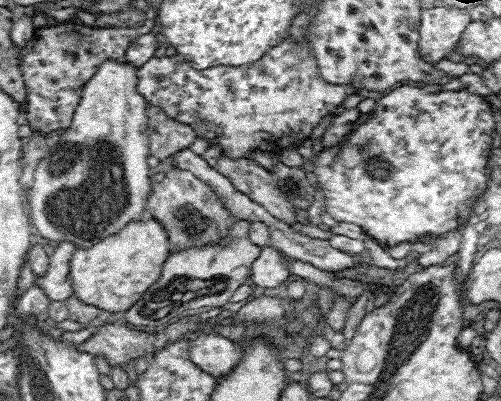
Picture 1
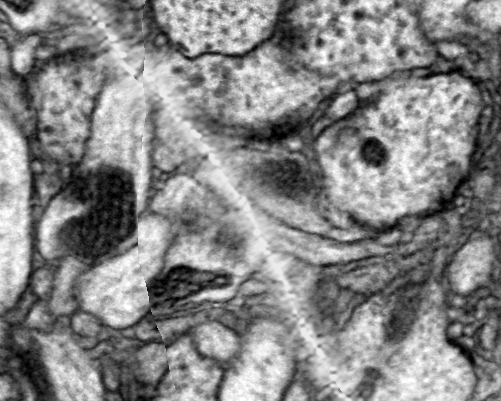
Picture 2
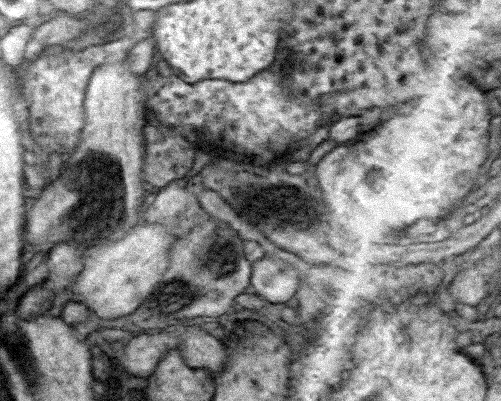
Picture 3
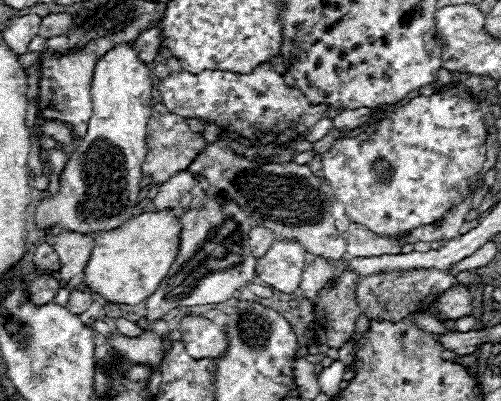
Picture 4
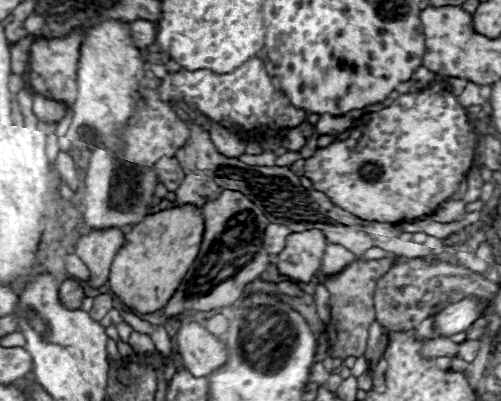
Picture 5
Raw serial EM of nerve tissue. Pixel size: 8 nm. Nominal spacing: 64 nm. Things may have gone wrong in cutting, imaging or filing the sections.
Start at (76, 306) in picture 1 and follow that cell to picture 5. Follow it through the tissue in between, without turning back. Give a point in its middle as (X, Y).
(102, 305)

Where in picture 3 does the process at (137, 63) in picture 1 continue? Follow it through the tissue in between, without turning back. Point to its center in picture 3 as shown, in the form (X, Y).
(139, 61)

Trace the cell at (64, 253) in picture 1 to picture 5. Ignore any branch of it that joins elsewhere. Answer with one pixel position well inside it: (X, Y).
(97, 252)

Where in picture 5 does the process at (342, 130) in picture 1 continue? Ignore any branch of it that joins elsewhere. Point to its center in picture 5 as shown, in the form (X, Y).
(327, 126)

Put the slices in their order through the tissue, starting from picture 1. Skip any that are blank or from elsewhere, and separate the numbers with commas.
1, 2, 3, 4, 5

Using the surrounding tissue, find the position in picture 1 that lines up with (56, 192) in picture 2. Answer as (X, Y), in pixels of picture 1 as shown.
(44, 156)

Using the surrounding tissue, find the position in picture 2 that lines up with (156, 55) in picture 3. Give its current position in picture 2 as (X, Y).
(155, 29)

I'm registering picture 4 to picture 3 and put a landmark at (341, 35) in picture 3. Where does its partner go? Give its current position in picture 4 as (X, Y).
(346, 26)

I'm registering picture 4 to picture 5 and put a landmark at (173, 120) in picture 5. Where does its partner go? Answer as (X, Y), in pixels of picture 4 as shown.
(185, 127)

